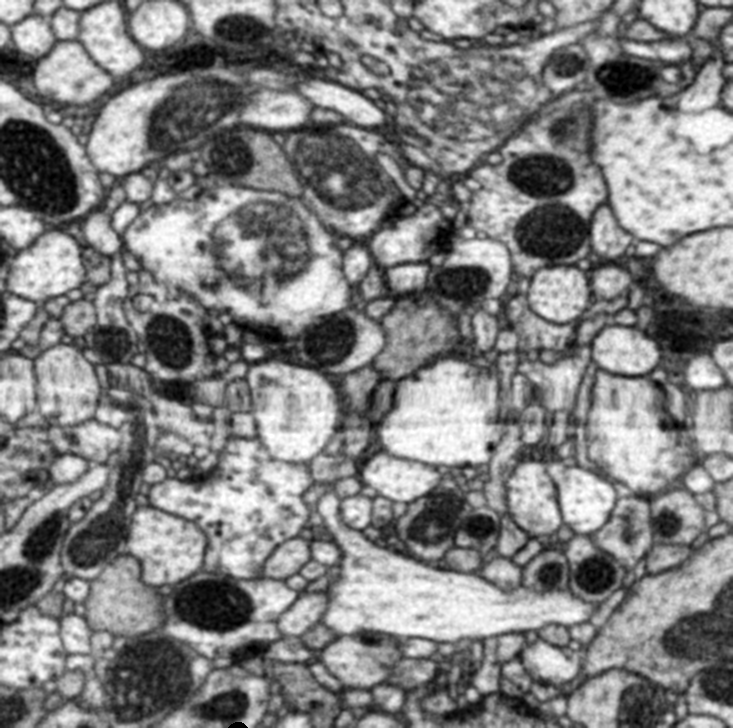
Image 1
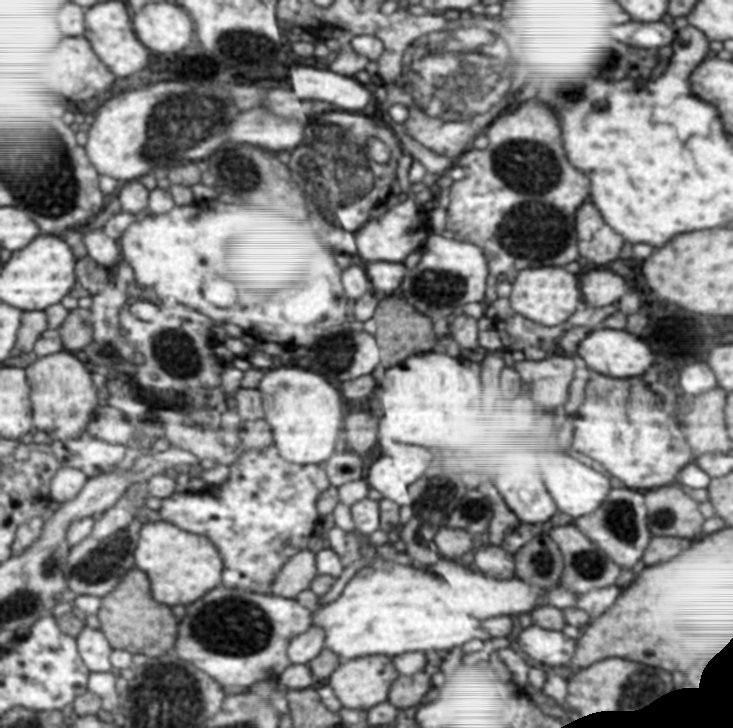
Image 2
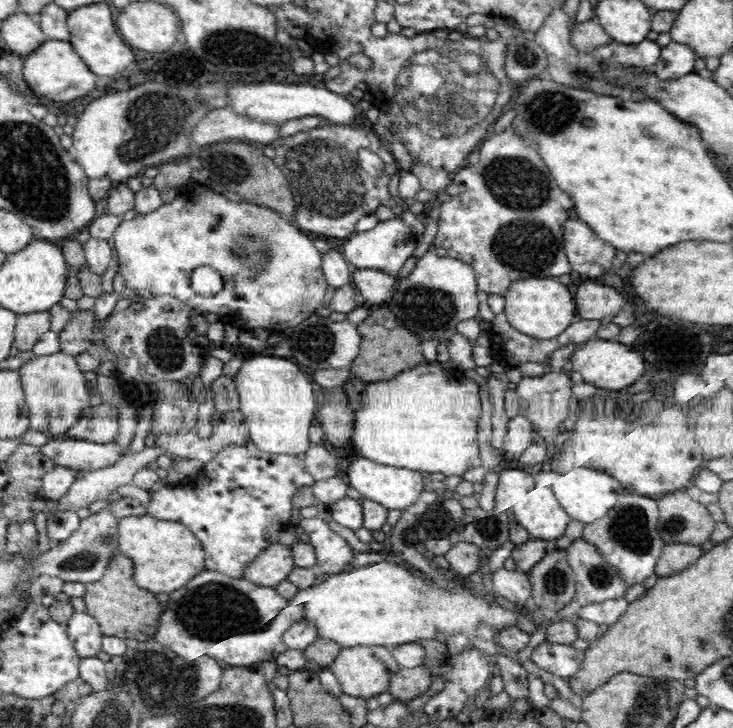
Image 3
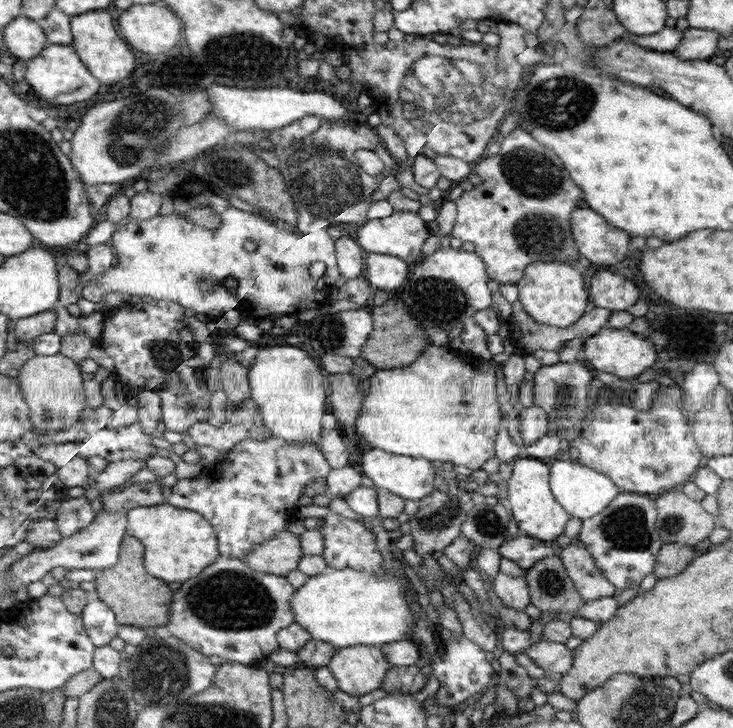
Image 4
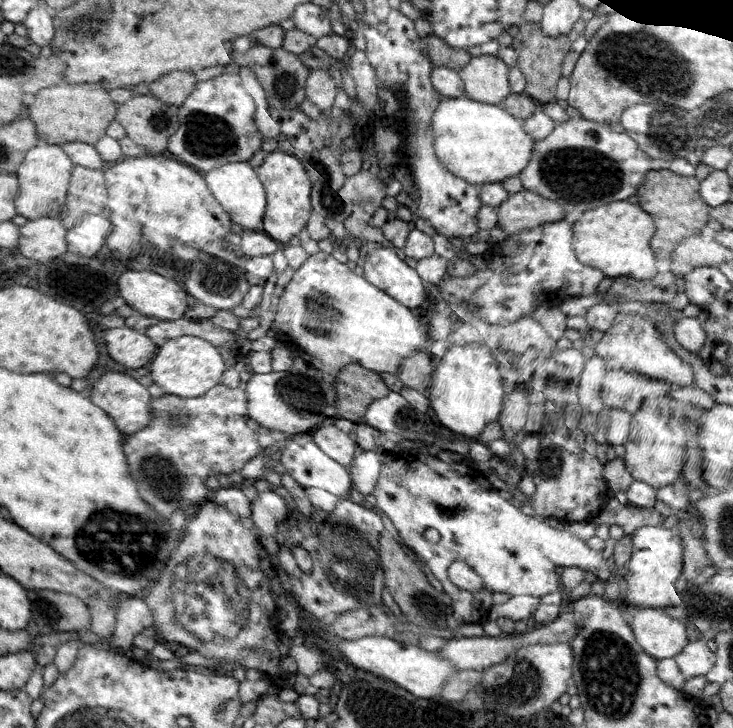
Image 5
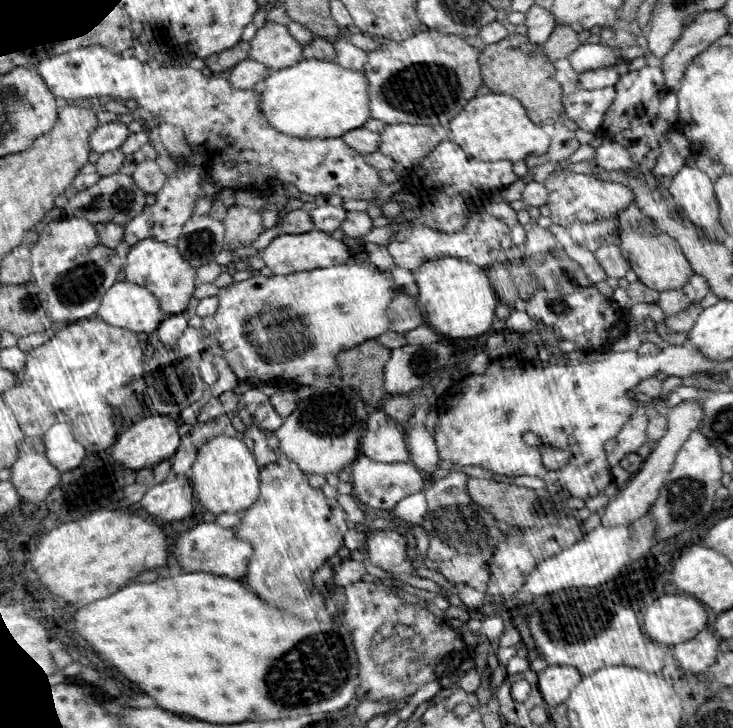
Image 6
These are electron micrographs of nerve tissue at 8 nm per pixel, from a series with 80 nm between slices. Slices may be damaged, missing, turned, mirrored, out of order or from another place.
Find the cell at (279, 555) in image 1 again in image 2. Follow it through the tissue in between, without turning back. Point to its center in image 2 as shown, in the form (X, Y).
(299, 571)

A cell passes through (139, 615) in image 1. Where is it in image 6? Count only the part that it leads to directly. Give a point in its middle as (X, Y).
(510, 65)

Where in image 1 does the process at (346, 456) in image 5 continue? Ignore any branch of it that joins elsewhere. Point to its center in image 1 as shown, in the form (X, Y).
(402, 278)

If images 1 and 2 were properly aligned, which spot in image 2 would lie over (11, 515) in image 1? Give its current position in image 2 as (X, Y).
(17, 534)

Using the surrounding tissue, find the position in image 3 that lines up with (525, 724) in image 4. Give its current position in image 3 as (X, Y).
(525, 727)

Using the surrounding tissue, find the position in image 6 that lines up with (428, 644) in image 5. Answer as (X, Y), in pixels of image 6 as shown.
(574, 536)

